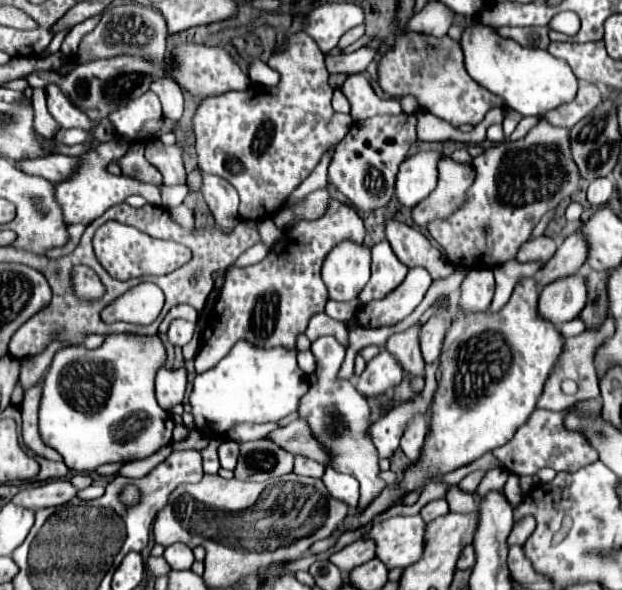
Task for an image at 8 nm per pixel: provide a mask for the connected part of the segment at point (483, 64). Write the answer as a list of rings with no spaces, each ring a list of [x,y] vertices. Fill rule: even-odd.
[[[474,23],[466,33],[462,33],[460,47],[470,77],[490,93],[504,99],[504,103],[520,115],[540,117],[576,97],[578,79],[566,61],[560,61],[542,49],[520,47],[516,41],[500,37],[496,29],[486,29],[486,25]]]

